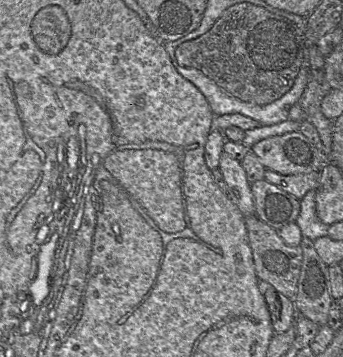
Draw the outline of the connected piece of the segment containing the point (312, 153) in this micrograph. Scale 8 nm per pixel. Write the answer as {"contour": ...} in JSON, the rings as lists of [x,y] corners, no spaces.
{"contour":[[[288,132],[262,139],[251,147],[262,165],[281,175],[321,171],[326,157],[301,132]]]}

